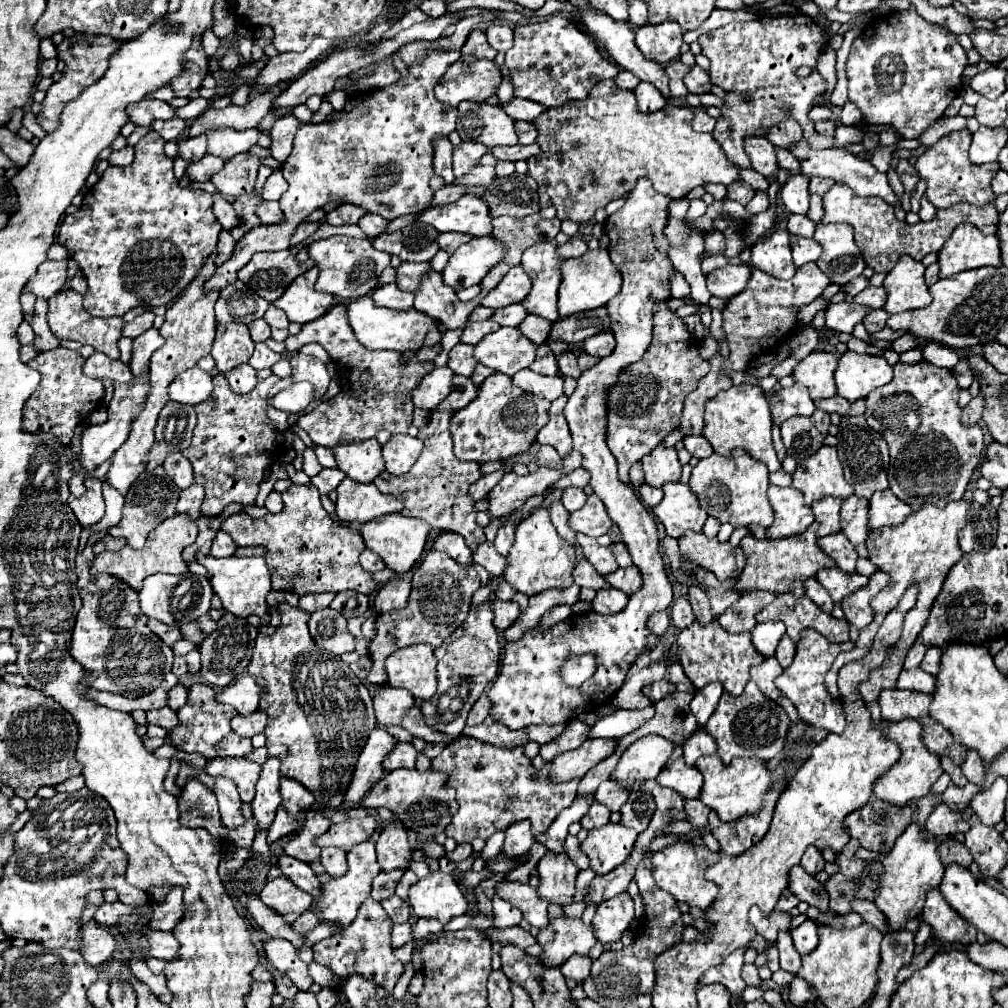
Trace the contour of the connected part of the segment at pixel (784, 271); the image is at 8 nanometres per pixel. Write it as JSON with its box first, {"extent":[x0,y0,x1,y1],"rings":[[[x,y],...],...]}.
{"extent":[752,228,796,278],"rings":[[[784,228],[774,230],[768,238],[760,236],[752,246],[752,266],[768,272],[776,278],[792,278],[796,268],[792,264],[792,248],[790,248],[790,232]]]}

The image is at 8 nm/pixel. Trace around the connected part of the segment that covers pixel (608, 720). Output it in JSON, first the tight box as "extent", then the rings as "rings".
{"extent":[588,704,654,740],"rings":[[[650,704],[648,708],[642,710],[618,710],[612,716],[602,716],[590,726],[588,738],[606,738],[606,740],[618,740],[626,736],[628,732],[640,728],[648,718],[652,718],[654,706]]]}

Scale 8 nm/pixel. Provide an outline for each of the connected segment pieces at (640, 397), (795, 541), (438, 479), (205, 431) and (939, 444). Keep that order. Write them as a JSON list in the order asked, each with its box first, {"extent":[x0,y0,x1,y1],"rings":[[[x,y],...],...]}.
[{"extent":[606,302,710,484],"rings":[[[660,302],[654,310],[654,338],[648,352],[640,362],[626,366],[618,374],[618,382],[610,386],[606,396],[606,440],[618,462],[622,482],[628,484],[630,466],[650,454],[676,428],[676,418],[680,418],[684,398],[694,392],[698,380],[708,374],[710,364],[700,356],[698,346],[698,338],[690,334],[684,320],[676,316],[666,302]]]},{"extent":[736,522,836,598],"rings":[[[814,522],[808,530],[804,530],[804,534],[798,534],[796,538],[782,538],[782,540],[758,540],[752,534],[742,538],[740,546],[744,550],[744,554],[748,556],[746,566],[736,582],[738,590],[770,590],[770,592],[792,592],[796,598],[804,596],[806,588],[804,582],[808,578],[816,578],[816,572],[828,566],[836,566],[836,562],[832,562],[832,558],[822,552],[822,548],[818,546],[818,522]]]},{"extent":[374,410,486,550],"rings":[[[432,410],[428,424],[422,426],[418,432],[418,438],[424,442],[424,450],[416,460],[416,464],[406,474],[400,476],[382,472],[374,478],[374,484],[380,492],[400,498],[404,502],[406,516],[424,518],[428,524],[434,526],[434,530],[440,532],[458,532],[468,542],[468,548],[476,550],[482,542],[486,542],[486,536],[484,536],[484,528],[478,526],[476,522],[478,510],[474,508],[474,500],[468,494],[468,488],[482,474],[478,462],[462,462],[454,456],[452,434],[450,434],[452,414],[454,414],[452,410],[448,412]]]},{"extent":[182,374,282,516],"rings":[[[224,374],[214,376],[214,390],[208,400],[194,406],[198,414],[198,424],[192,436],[192,444],[182,454],[192,462],[194,482],[202,484],[206,490],[206,500],[202,502],[204,516],[218,516],[230,502],[240,502],[252,506],[260,490],[260,482],[268,466],[282,452],[280,434],[268,418],[268,392],[272,384],[280,380],[270,376],[256,384],[248,394],[234,394],[228,386]]]},{"extent":[866,360,986,510],"rings":[[[926,360],[906,366],[902,362],[894,364],[894,378],[886,386],[880,386],[880,390],[874,390],[866,396],[866,422],[876,432],[882,434],[882,438],[888,442],[890,448],[890,468],[888,468],[888,482],[896,496],[900,496],[904,502],[912,506],[912,510],[918,510],[924,502],[932,502],[936,506],[944,506],[948,500],[960,500],[974,476],[974,472],[980,466],[982,454],[986,450],[984,432],[980,424],[966,426],[960,422],[962,408],[958,406],[958,392],[960,386],[956,382],[956,376],[952,370],[938,368]]]}]

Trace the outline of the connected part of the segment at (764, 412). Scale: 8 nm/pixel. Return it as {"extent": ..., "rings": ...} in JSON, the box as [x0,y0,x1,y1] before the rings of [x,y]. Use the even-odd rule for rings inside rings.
{"extent":[702,384,782,472],"rings":[[[740,384],[740,386],[732,386],[728,390],[718,392],[712,400],[708,400],[704,420],[706,420],[706,428],[704,428],[702,436],[712,444],[714,452],[728,456],[728,454],[732,454],[732,450],[740,448],[740,450],[748,452],[754,460],[766,464],[770,472],[782,470],[782,464],[772,446],[770,406],[768,406],[764,392],[758,386]]]}

